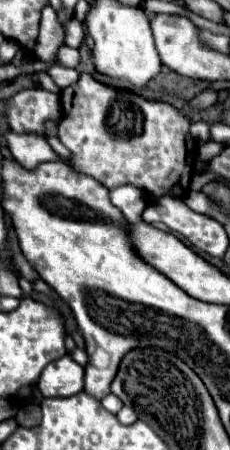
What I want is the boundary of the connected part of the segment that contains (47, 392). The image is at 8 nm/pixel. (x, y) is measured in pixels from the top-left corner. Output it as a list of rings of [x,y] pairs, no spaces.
[[[67,353],[48,365],[48,369],[44,369],[38,381],[38,389],[44,397],[70,397],[83,390],[84,375],[84,367],[74,363],[74,359]]]

